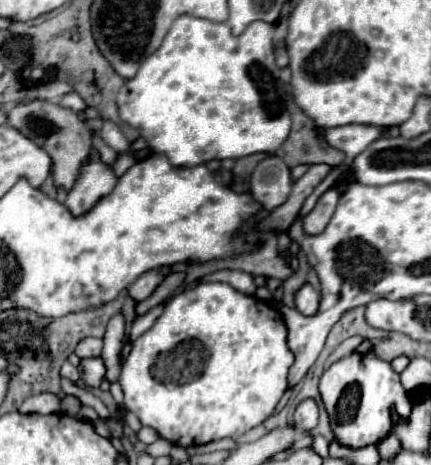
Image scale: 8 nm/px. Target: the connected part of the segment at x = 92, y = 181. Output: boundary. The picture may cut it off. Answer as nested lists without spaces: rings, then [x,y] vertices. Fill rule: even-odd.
[[[94,150],[94,154],[90,154],[90,162],[82,166],[82,174],[74,184],[74,190],[68,190],[68,198],[64,204],[74,216],[80,216],[90,210],[102,196],[110,194],[116,182],[118,178],[112,166],[104,164],[100,160],[100,154]]]

